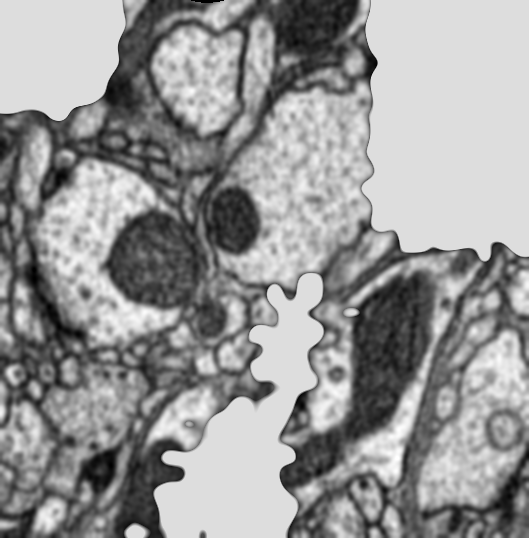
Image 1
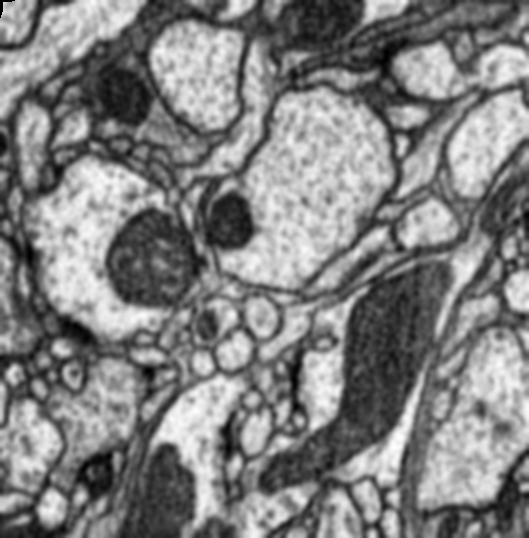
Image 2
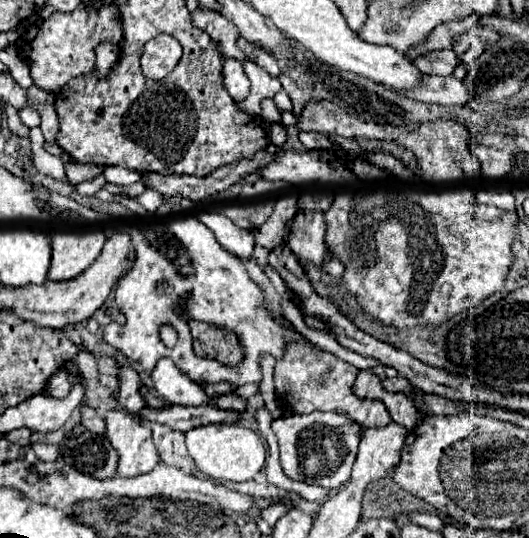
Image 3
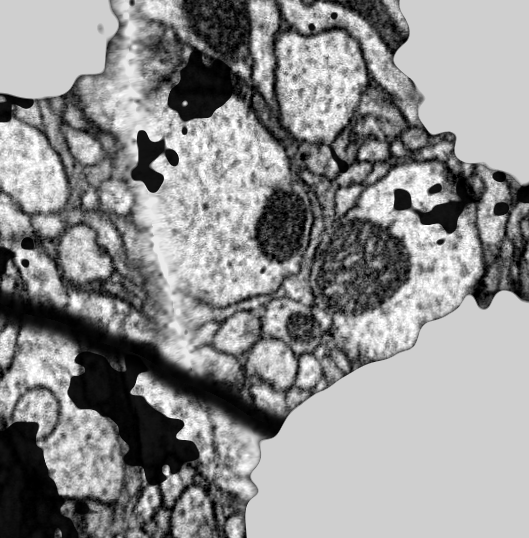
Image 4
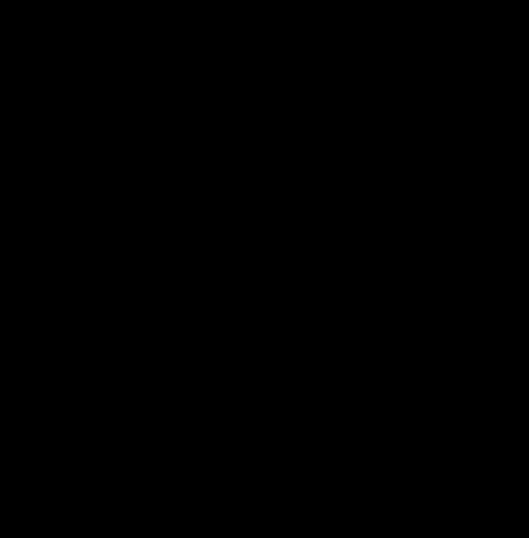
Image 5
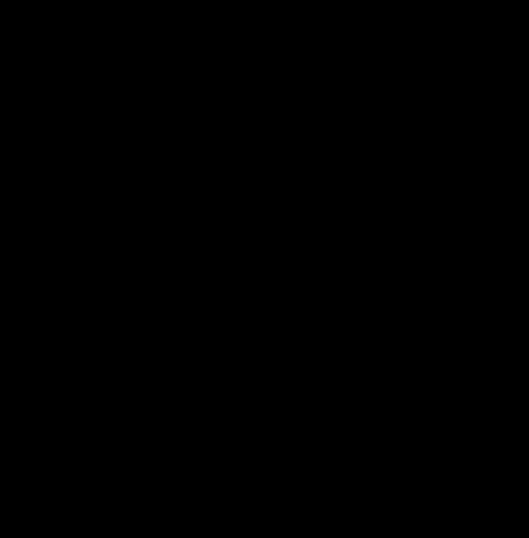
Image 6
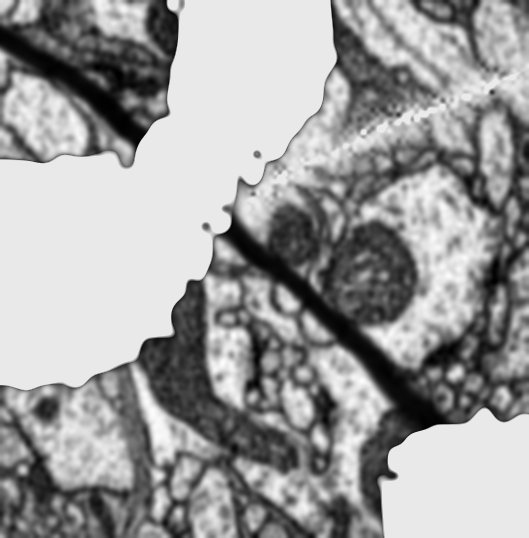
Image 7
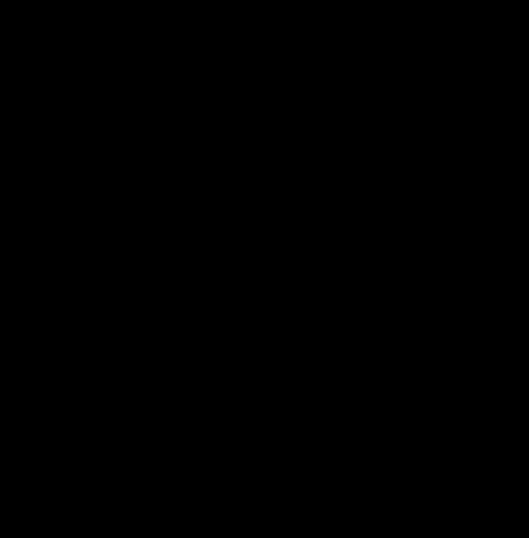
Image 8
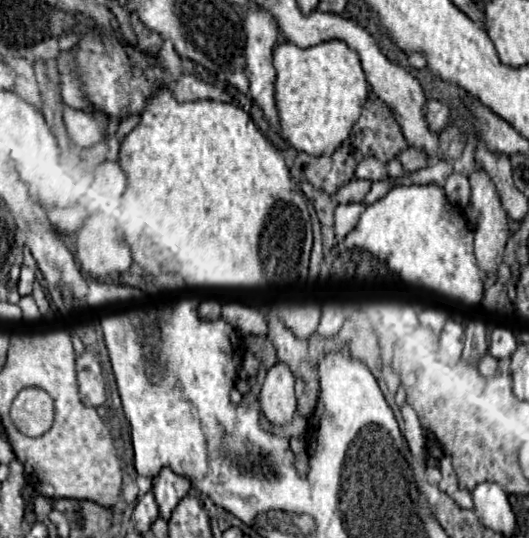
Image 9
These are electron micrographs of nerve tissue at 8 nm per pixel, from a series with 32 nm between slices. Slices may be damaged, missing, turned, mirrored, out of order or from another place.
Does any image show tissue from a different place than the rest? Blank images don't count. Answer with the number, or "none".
3

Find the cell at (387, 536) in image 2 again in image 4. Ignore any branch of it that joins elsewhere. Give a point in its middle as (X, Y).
(150, 501)

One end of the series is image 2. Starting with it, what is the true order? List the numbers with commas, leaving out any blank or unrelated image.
2, 7, 1, 9, 4

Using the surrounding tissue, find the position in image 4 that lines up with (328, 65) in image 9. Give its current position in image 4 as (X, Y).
(329, 53)

